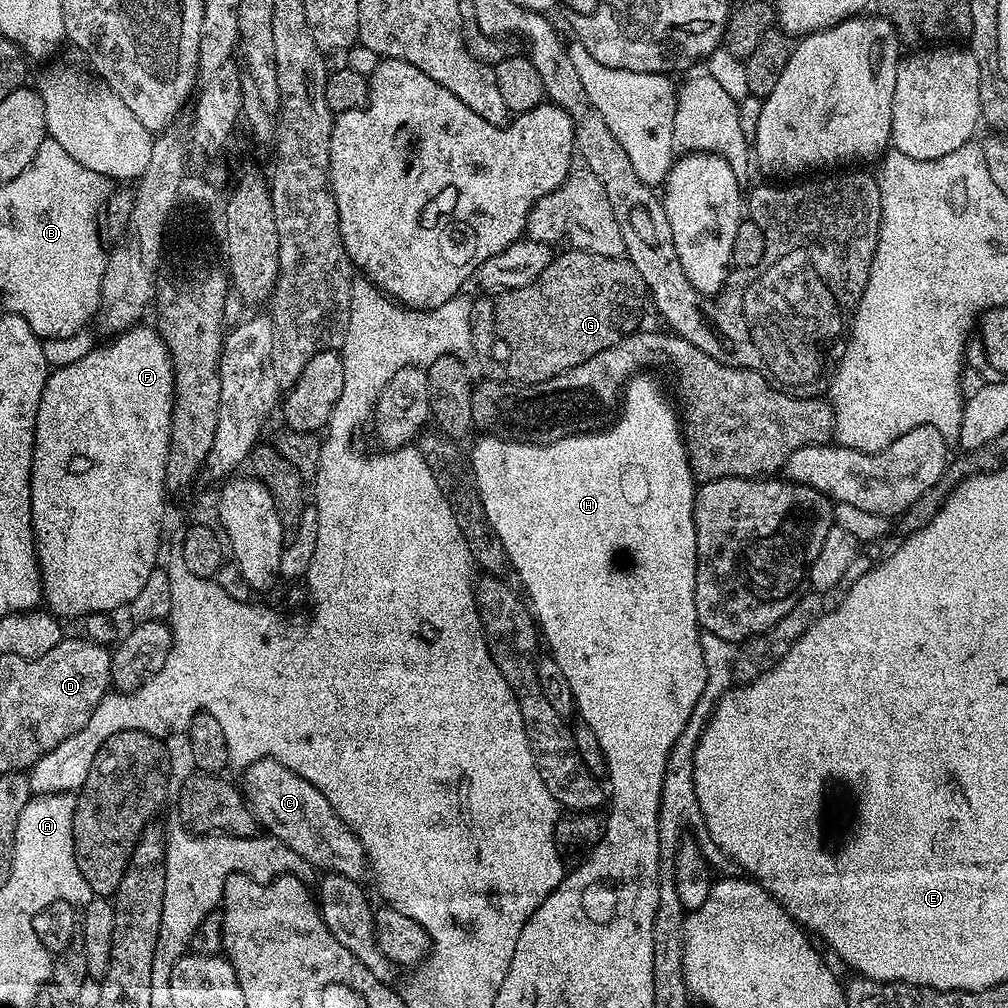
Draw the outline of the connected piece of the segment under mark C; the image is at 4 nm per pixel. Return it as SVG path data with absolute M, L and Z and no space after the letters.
M266 759L254 762L246 769L243 776L242 791L248 806L252 810L252 815L256 817L259 827L267 835L276 836L282 842L286 842L286 846L290 846L290 850L294 850L294 854L302 854L302 858L306 858L306 862L310 862L313 869L319 870L321 873L337 872L359 882L365 879L363 876L366 876L368 856L364 853L362 842L353 834L350 826L346 826L346 822L342 822L342 818L338 818L334 806L330 806L330 802L326 802L322 790L318 790L310 782L306 782L304 776L294 774L286 766L282 766L278 760Z

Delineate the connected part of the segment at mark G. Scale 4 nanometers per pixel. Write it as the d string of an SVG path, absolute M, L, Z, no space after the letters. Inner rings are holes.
M564 250L561 256L557 255L553 259L534 283L509 292L494 292L481 295L481 297L481 300L477 299L472 306L472 350L474 360L480 363L480 368L484 371L483 375L494 380L509 380L511 384L541 384L590 358L594 358L594 354L614 346L624 336L631 336L641 327L640 319L644 316L644 300L646 304L649 294L648 287L642 282L642 274L638 274L638 270L626 258ZM556 312L560 312L560 328L556 328Z

